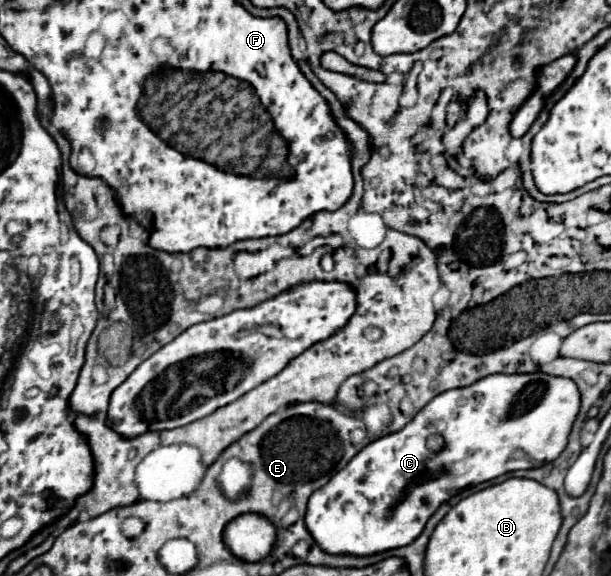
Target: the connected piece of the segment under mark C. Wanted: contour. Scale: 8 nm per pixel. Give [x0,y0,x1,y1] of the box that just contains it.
[304,372,580,556]

